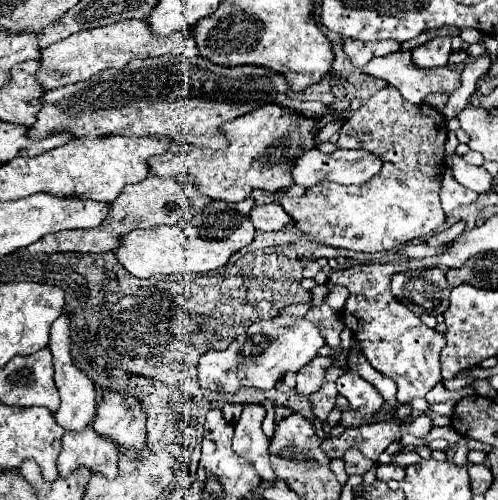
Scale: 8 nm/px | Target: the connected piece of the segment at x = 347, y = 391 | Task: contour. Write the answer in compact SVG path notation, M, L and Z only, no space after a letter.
M344 372L336 380L338 392L348 400L348 408L342 412L340 424L344 428L356 428L362 424L368 424L376 412L384 408L384 398L378 394L378 390L362 380L356 372Z

